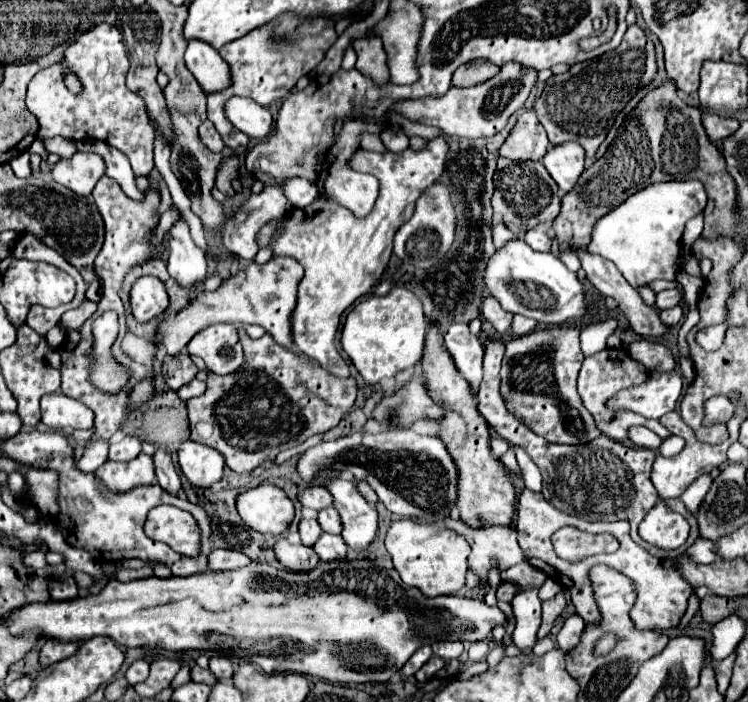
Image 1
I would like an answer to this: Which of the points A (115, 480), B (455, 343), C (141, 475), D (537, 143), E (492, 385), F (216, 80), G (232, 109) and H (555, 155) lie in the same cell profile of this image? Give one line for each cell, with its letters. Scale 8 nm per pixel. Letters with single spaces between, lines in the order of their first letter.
A C
B
D
E
F
G
H

